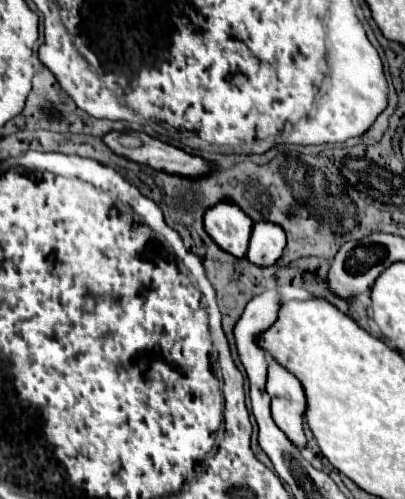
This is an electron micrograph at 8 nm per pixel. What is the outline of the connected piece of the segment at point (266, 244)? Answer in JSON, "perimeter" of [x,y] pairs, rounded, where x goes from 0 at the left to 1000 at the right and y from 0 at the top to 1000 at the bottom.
{"perimeter":[[[635,445],[620,465],[610,517],[635,533],[669,533],[694,513],[709,489],[704,461],[674,445]]]}

